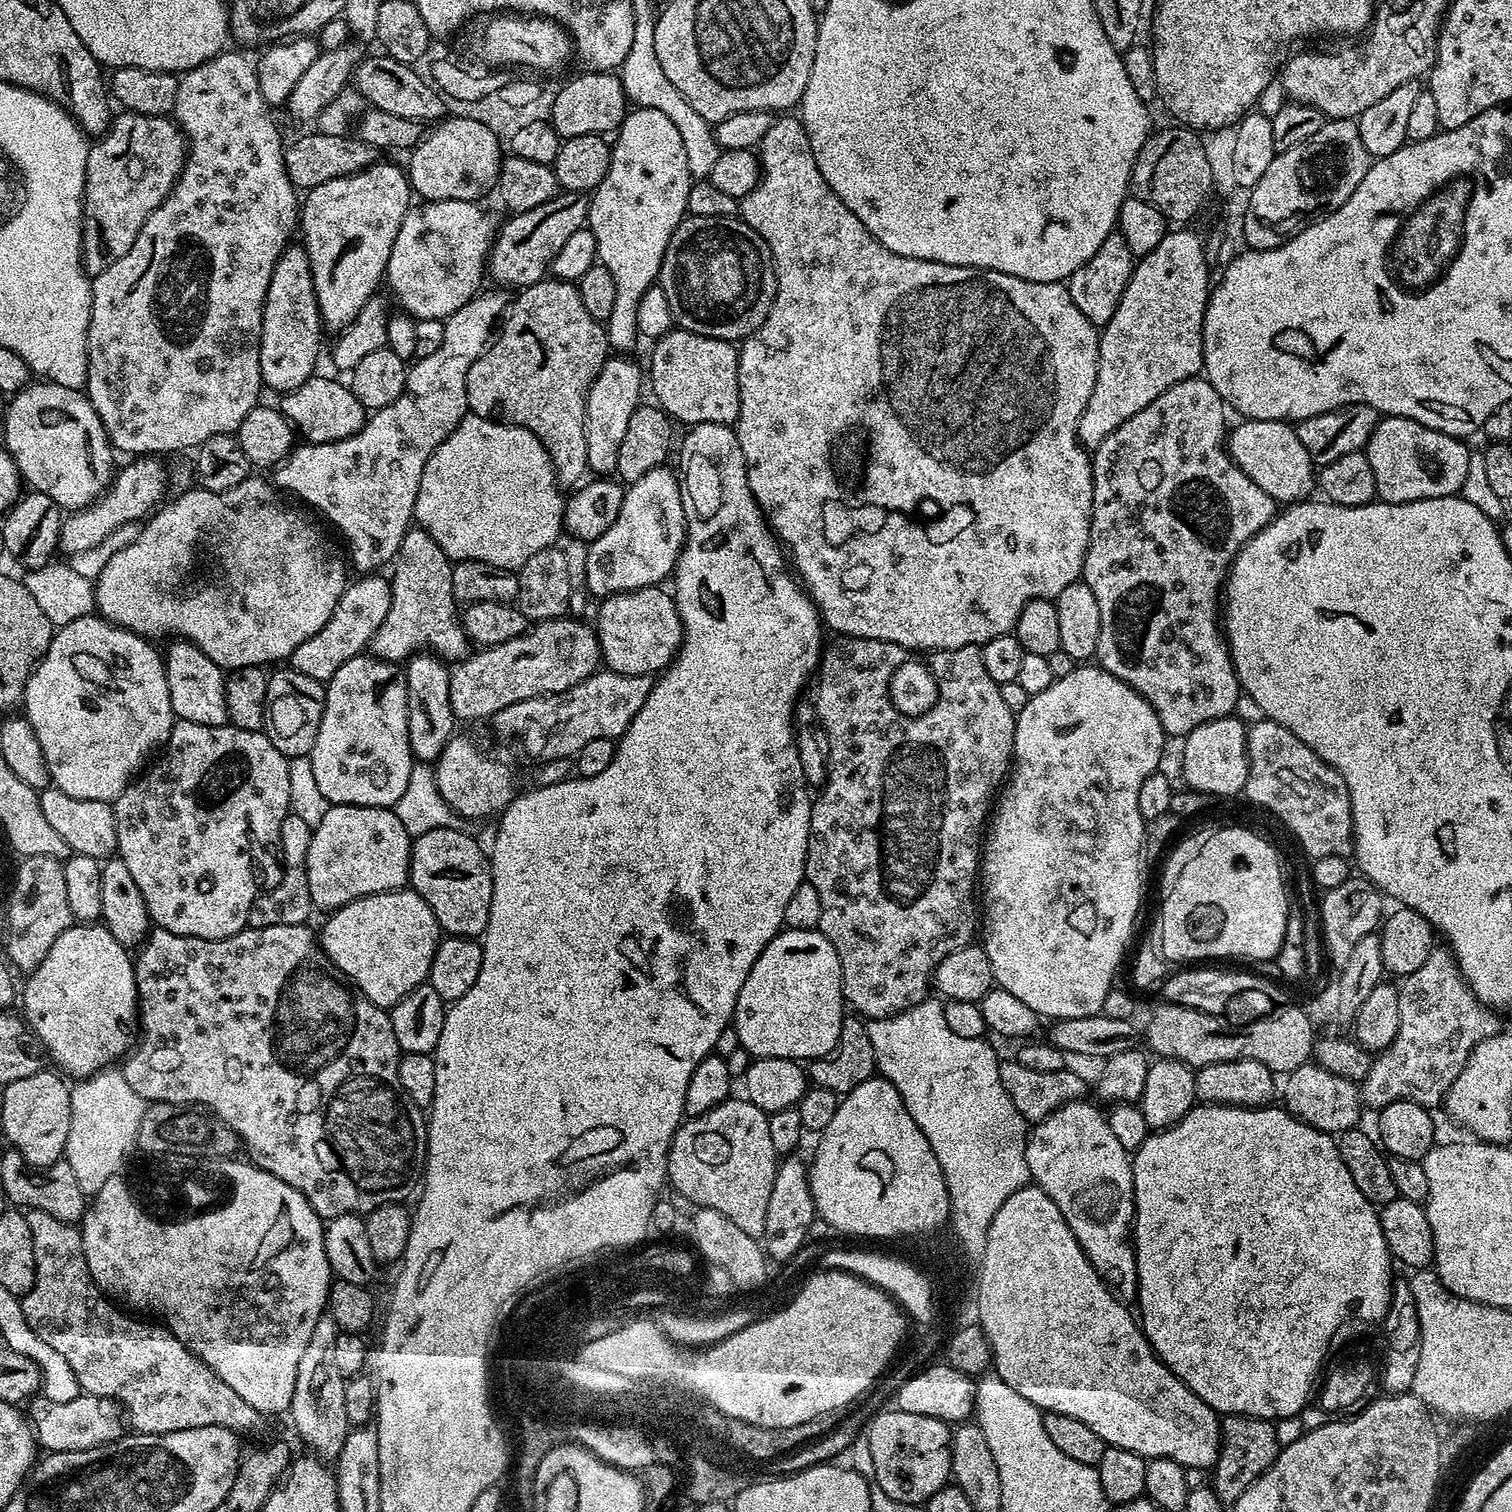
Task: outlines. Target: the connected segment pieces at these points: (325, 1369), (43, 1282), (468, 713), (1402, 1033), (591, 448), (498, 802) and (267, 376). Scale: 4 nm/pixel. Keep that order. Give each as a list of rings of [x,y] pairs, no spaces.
[[[321,1316],[298,1361],[298,1378],[294,1382],[294,1398],[290,1409],[292,1424],[301,1442],[308,1447],[305,1449],[325,1462],[335,1461],[350,1431],[346,1418],[346,1377],[338,1374],[338,1366],[334,1366],[334,1342],[337,1335],[338,1329],[331,1316]]]
[[[27,1209],[30,1234],[34,1238],[34,1286],[20,1302],[30,1330],[47,1342],[58,1354],[63,1354],[78,1378],[81,1393],[101,1396],[118,1401],[126,1413],[126,1420],[137,1433],[145,1436],[157,1436],[174,1430],[186,1430],[194,1426],[226,1426],[237,1434],[245,1434],[262,1420],[262,1413],[254,1410],[250,1402],[244,1401],[235,1390],[230,1390],[206,1362],[202,1362],[189,1350],[169,1328],[159,1322],[143,1324],[135,1315],[114,1306],[113,1301],[105,1296],[94,1282],[84,1257],[84,1243],[80,1228],[67,1224],[46,1210]]]
[[[580,618],[541,620],[510,642],[481,647],[459,661],[448,674],[450,706],[457,721],[487,721],[514,702],[565,692],[593,676],[602,664],[600,643],[595,627],[584,622]]]
[[[1444,946],[1433,947],[1426,963],[1419,970],[1414,970],[1414,974],[1403,977],[1398,987],[1398,1034],[1394,1042],[1390,1042],[1390,1046],[1373,1059],[1369,1072],[1359,1085],[1360,1098],[1373,1110],[1385,1108],[1390,1106],[1390,1102],[1399,1100],[1413,1100],[1432,1110],[1436,1103],[1439,1105],[1445,1099],[1474,1048],[1501,1031],[1500,1020],[1496,1017],[1499,1015],[1487,1004],[1481,1004],[1480,999],[1468,989],[1468,983],[1456,965],[1456,957]]]
[[[612,354],[608,361],[598,370],[594,382],[588,391],[586,398],[586,458],[588,459],[588,472],[597,477],[604,478],[609,474],[615,473],[618,466],[618,446],[622,446],[622,438],[626,434],[626,426],[630,422],[630,414],[639,408],[642,403],[640,397],[640,368],[632,360],[627,360],[627,355]]]
[[[453,734],[448,739],[448,745],[434,762],[437,788],[457,817],[465,816],[468,820],[495,817],[517,795],[516,776],[510,765],[495,760],[474,737],[460,735]]]
[[[289,246],[278,258],[262,314],[260,335],[260,373],[265,389],[273,388],[283,394],[302,386],[317,371],[316,359],[320,356],[320,311],[314,294],[312,267],[303,247]]]

